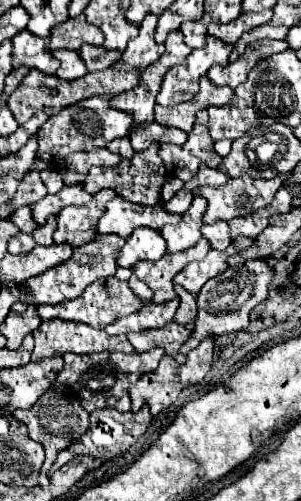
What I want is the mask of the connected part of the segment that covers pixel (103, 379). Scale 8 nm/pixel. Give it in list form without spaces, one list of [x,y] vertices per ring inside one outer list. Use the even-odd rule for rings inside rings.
[[[147,350],[143,354],[139,352],[99,352],[91,356],[75,356],[75,354],[63,354],[63,370],[53,380],[51,388],[55,392],[67,392],[79,400],[79,404],[93,412],[97,408],[115,408],[119,412],[127,412],[131,408],[131,400],[127,396],[129,384],[135,384],[143,374],[155,370],[163,356],[163,350]]]

